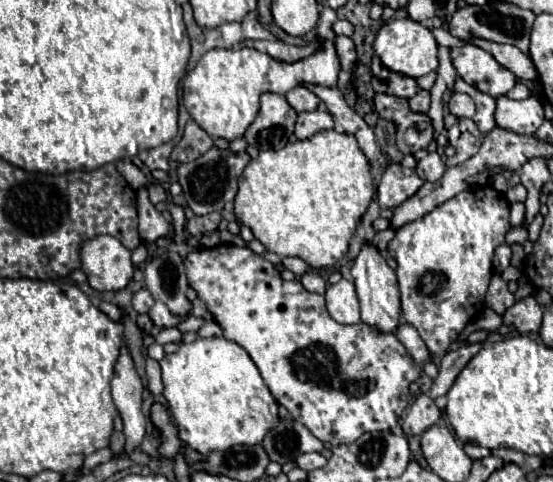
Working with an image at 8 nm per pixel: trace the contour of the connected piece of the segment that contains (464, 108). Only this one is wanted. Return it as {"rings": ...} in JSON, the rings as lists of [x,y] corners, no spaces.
{"rings":[[[453,94],[449,100],[449,112],[459,116],[459,118],[471,118],[475,112],[475,104],[471,100],[471,96],[467,94]]]}

